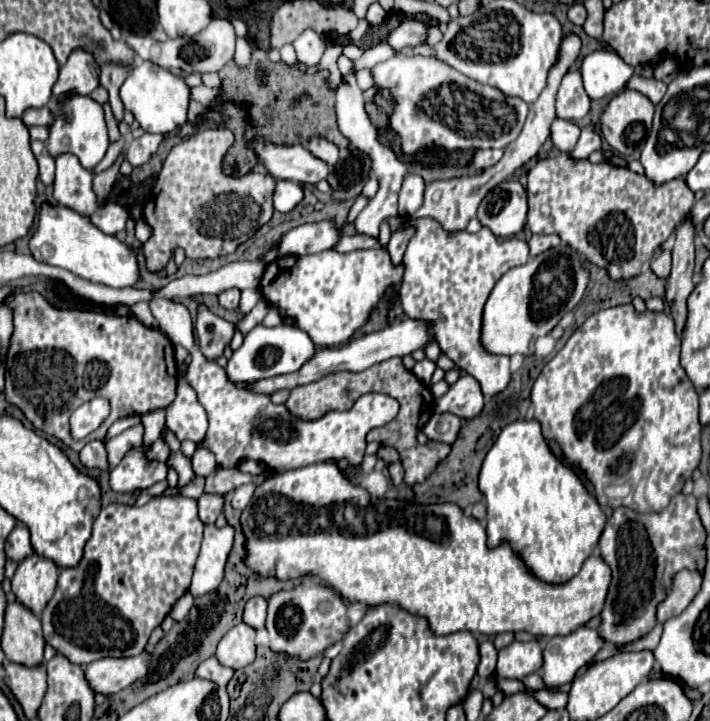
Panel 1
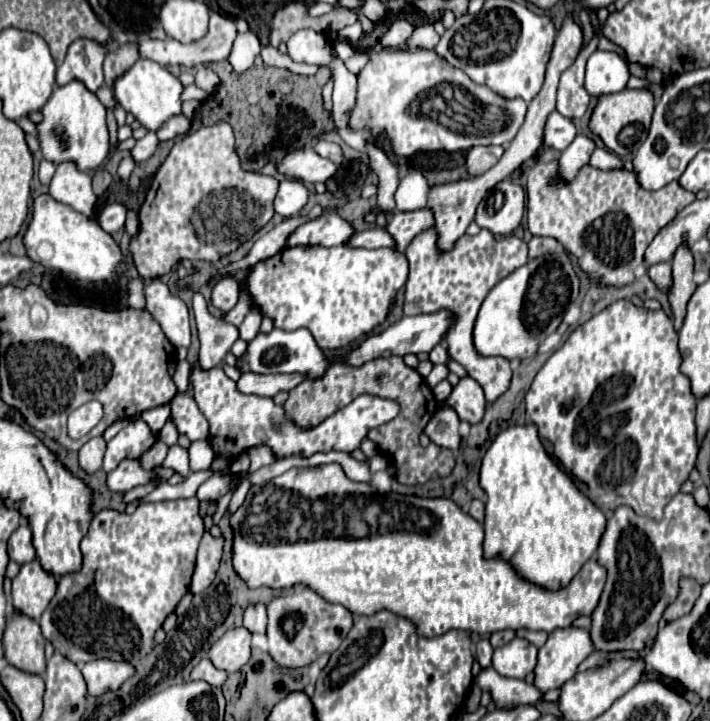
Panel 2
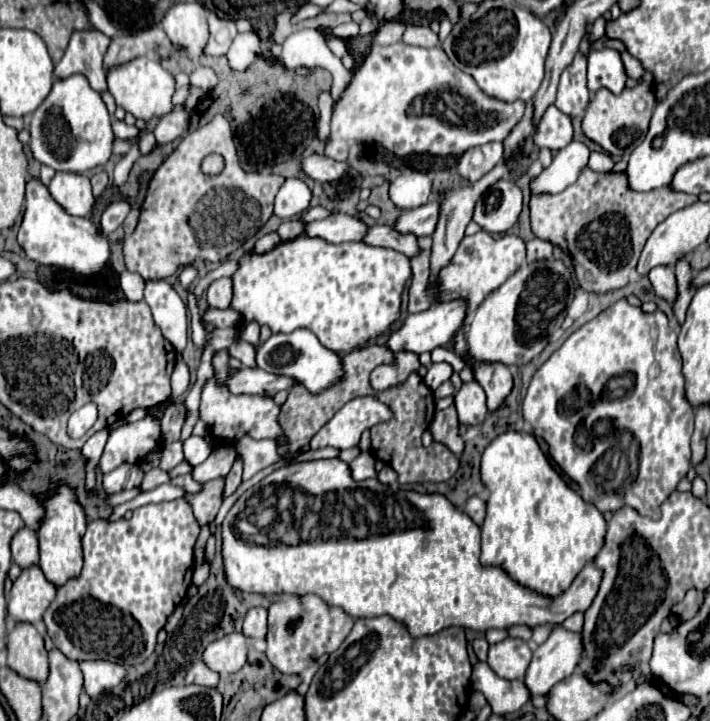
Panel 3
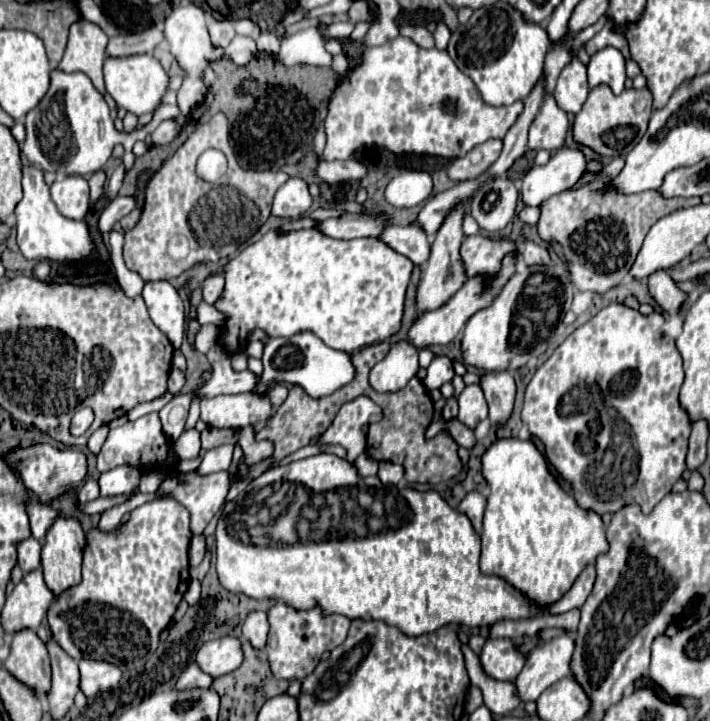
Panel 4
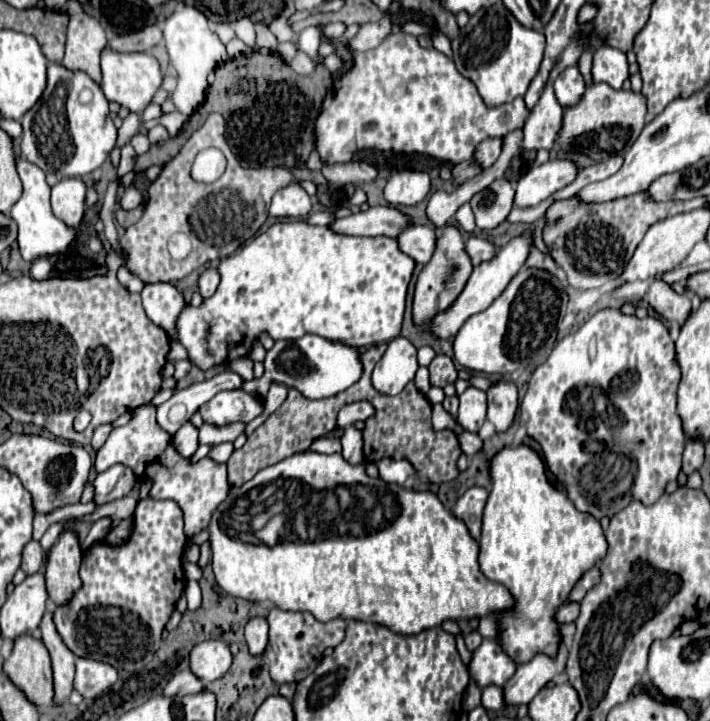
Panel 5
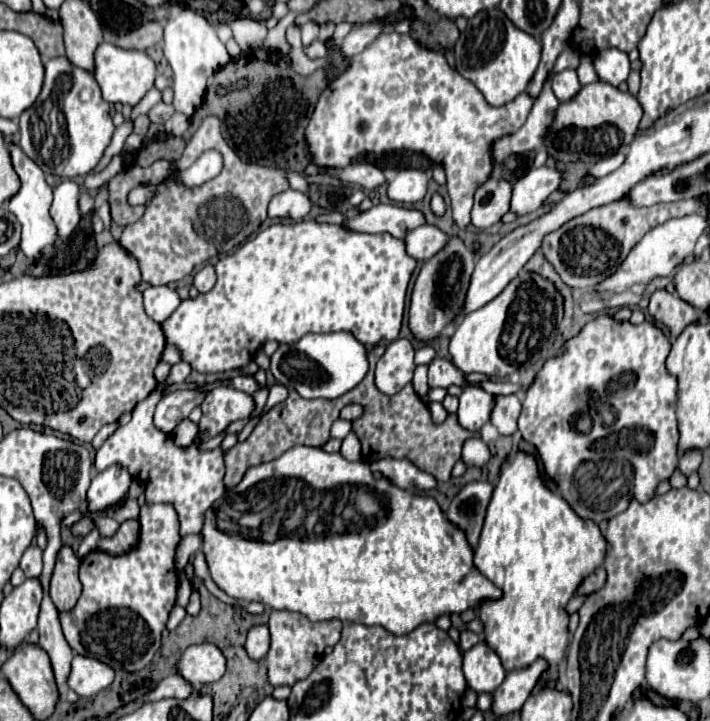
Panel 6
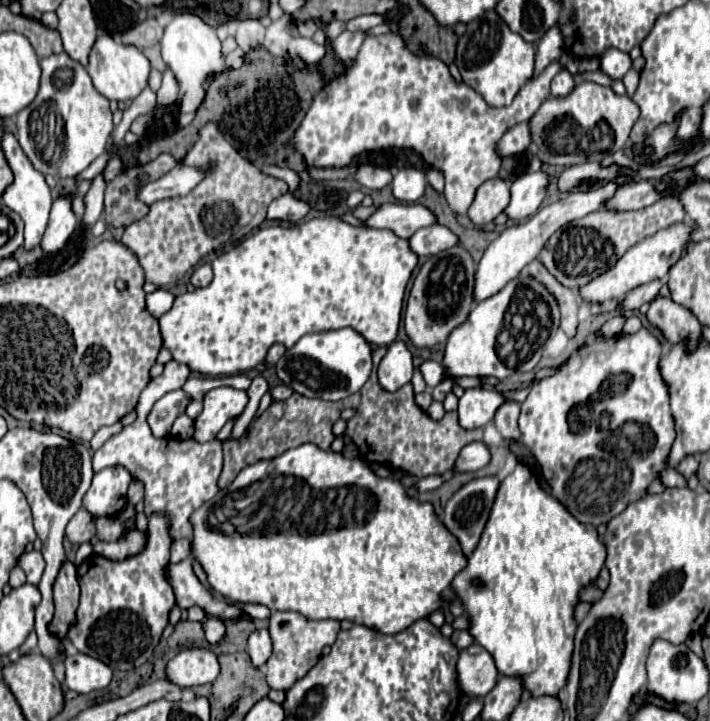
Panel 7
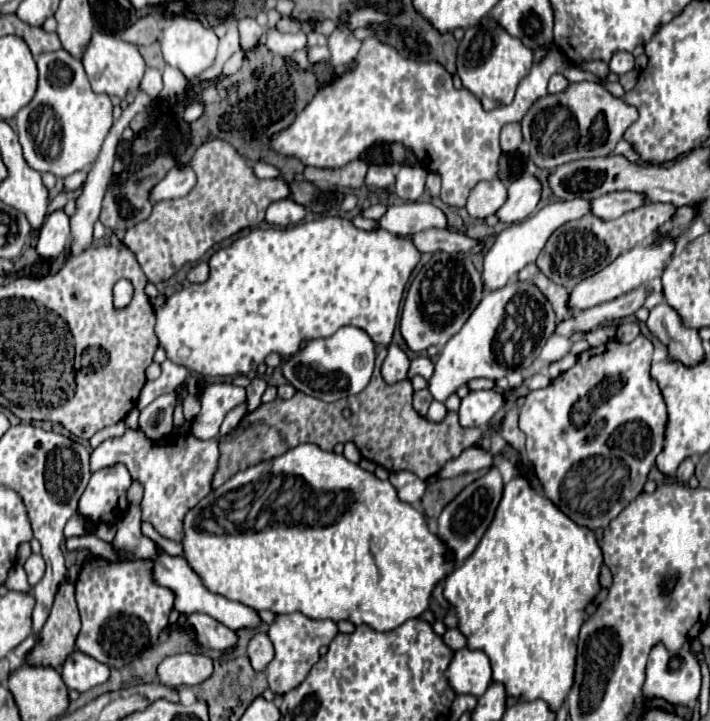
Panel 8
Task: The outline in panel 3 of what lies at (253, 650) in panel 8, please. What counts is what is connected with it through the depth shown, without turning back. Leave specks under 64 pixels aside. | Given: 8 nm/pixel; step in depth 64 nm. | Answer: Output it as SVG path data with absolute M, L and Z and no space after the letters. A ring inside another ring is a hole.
M250 608L244 618L244 634L250 638L264 638L266 636L266 610L264 608Z

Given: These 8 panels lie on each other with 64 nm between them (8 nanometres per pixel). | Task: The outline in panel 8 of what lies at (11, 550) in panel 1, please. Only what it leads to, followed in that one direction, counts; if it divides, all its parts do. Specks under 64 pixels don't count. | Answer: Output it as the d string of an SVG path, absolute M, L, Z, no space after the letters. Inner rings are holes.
M30 554L30 558L26 560L26 564L24 564L24 570L26 570L26 574L28 574L28 582L30 582L30 586L34 588L38 582L40 582L40 578L44 576L44 558L40 556L40 554Z

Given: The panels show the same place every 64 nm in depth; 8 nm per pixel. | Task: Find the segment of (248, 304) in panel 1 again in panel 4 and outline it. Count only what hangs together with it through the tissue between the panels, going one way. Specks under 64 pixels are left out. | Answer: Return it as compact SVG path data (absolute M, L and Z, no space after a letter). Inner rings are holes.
M202 302L202 304L198 304L198 322L200 324L214 324L214 326L222 328L226 322L226 316L224 316L224 312L216 310L214 306Z

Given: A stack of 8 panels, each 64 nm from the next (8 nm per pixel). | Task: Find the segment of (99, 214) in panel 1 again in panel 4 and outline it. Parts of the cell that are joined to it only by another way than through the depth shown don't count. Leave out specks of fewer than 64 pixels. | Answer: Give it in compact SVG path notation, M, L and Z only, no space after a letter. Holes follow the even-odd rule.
M124 196L114 198L114 200L106 206L106 210L102 212L102 216L100 216L100 222L98 222L100 232L102 232L102 234L112 232L114 224L116 224L118 220L122 220L126 214L130 214L130 212L134 210L134 206L136 206L136 200L134 200L134 198L124 198Z

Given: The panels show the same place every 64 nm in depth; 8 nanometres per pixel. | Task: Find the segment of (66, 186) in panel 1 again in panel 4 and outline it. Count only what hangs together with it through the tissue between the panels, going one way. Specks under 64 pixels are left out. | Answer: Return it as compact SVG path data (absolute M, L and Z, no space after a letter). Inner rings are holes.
M64 176L50 186L50 194L60 214L72 220L84 220L90 208L88 180L82 176Z

